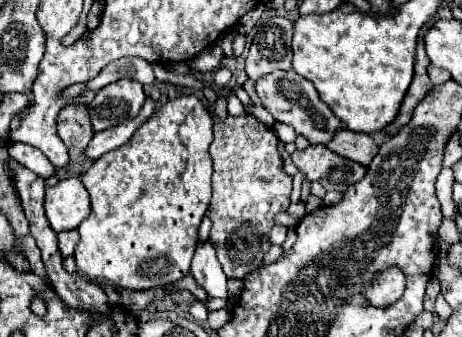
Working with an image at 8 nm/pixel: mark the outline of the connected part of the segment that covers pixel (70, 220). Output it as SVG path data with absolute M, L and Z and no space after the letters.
M68 177L54 187L46 187L44 209L56 233L76 229L90 215L88 203L88 191L78 177Z

